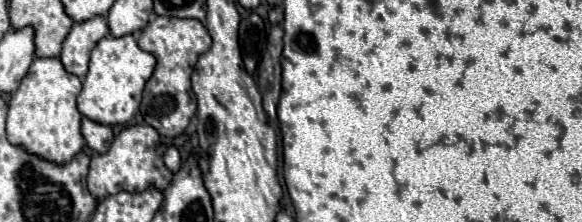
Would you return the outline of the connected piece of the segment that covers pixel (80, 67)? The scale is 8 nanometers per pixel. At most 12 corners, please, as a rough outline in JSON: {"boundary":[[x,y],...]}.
{"boundary":[[105,17],[75,23],[59,61],[83,79],[91,49],[109,35]]}

